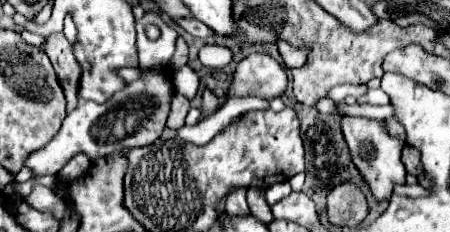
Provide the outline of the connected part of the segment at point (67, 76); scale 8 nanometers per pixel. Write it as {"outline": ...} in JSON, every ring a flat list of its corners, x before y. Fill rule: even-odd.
{"outline":[[64,33,48,35,44,45,40,45,40,51,44,51,50,57,52,65,54,65,54,71,58,75,58,81,60,81,60,85,64,89,64,95,66,95,66,101,68,101,66,109,68,111,76,109,81,67,74,55,72,55,72,47,66,41]]}

